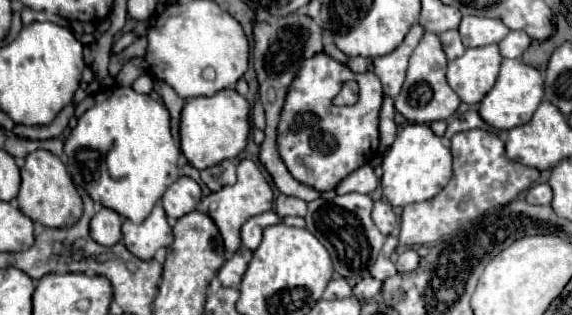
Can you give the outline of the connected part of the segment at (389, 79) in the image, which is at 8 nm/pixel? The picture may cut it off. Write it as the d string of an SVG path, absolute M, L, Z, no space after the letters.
M413 24L409 34L405 36L405 40L391 54L385 54L385 56L379 56L379 58L373 60L373 64L375 64L373 72L381 80L385 96L395 98L399 94L401 84L405 80L409 56L415 50L415 46L419 44L423 34L425 34L425 30L419 24Z

